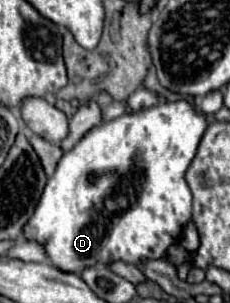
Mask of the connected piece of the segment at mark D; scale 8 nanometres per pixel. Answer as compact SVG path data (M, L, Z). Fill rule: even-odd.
M187 100L163 102L103 122L87 132L73 150L63 154L23 236L43 242L51 264L63 272L79 272L115 260L137 264L141 258L161 258L179 240L183 226L191 218L191 192L185 182L185 172L207 126L207 116L197 112Z

